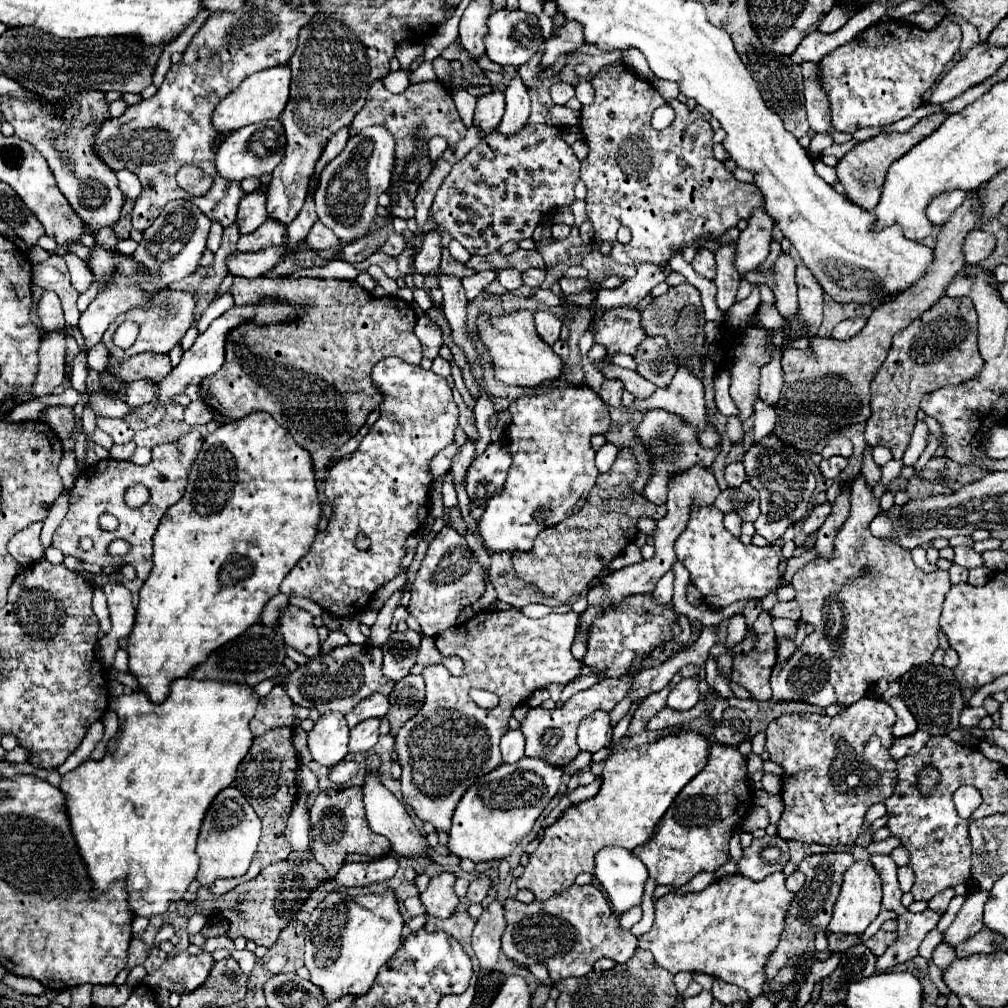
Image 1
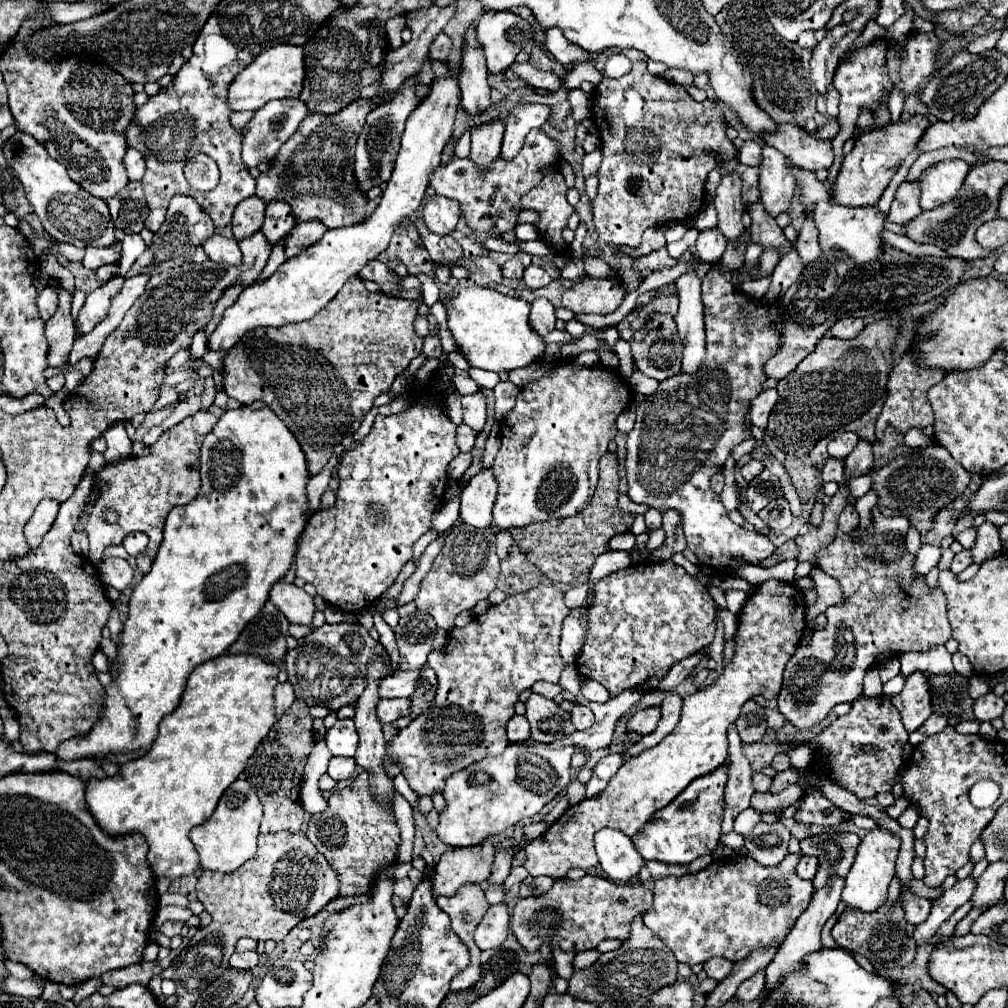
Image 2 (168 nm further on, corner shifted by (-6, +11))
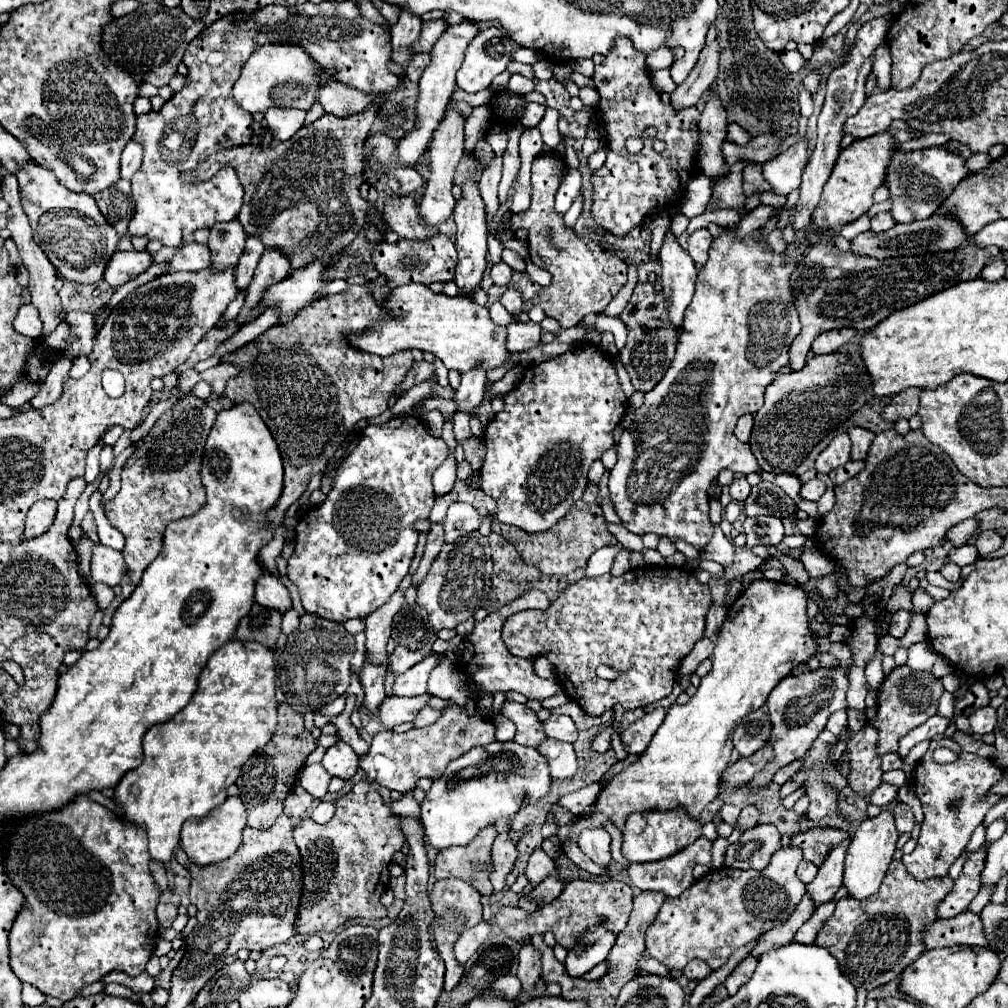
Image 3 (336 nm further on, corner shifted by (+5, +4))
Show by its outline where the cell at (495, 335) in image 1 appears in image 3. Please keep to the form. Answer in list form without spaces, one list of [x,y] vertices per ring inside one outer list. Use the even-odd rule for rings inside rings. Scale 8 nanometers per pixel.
[[[405,284],[405,286],[397,286],[391,290],[391,294],[387,296],[385,304],[381,306],[389,316],[391,320],[383,322],[383,324],[377,324],[373,322],[373,326],[365,328],[363,332],[359,334],[351,334],[347,338],[349,346],[351,348],[357,348],[357,350],[363,350],[363,352],[369,352],[369,354],[377,354],[377,356],[393,356],[397,352],[403,352],[403,350],[421,350],[421,352],[431,352],[433,356],[437,356],[449,370],[457,370],[457,372],[467,372],[469,368],[475,368],[477,364],[485,364],[485,368],[497,368],[501,366],[509,352],[505,348],[505,326],[497,326],[491,318],[489,318],[489,312],[487,308],[475,304],[473,300],[465,298],[463,296],[455,296],[455,298],[449,298],[445,294],[433,294],[427,286],[423,284]]]

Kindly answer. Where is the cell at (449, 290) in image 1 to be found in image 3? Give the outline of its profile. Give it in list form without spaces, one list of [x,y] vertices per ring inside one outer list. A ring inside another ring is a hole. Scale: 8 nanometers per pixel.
[[[413,196],[385,198],[383,204],[383,220],[387,226],[399,234],[399,238],[407,240],[425,240],[437,234],[437,228],[429,228],[429,224],[421,224],[421,214],[417,212],[419,204]]]

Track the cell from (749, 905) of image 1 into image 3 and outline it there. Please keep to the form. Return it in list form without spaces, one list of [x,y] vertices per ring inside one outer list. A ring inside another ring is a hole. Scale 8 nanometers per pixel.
[[[783,846],[773,856],[765,870],[733,870],[733,868],[719,868],[697,880],[689,886],[679,898],[667,898],[657,914],[657,920],[647,930],[647,950],[653,958],[657,958],[667,968],[683,970],[691,960],[701,958],[709,964],[711,970],[721,968],[729,956],[747,944],[749,940],[759,938],[761,934],[769,932],[777,924],[783,924],[801,902],[805,894],[805,884],[795,876],[799,862],[803,860],[803,852],[797,846]]]

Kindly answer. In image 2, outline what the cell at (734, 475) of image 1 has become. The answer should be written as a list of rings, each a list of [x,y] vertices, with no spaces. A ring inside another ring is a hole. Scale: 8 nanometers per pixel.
[[[752,459],[752,461],[748,461],[746,465],[740,467],[740,473],[742,473],[742,477],[744,477],[746,481],[752,481],[762,469],[764,469],[764,465],[762,465],[760,461],[754,461],[754,459]]]

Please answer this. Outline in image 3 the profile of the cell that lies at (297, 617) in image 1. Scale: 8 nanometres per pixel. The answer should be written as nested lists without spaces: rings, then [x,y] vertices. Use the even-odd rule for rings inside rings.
[[[263,574],[257,580],[255,602],[265,608],[273,608],[273,610],[281,610],[281,612],[291,608],[291,598],[289,598],[287,588],[279,582],[279,578],[275,578],[271,574]]]

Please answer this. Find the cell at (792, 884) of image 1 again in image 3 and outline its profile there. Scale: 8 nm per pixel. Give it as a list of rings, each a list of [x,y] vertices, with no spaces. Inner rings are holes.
[[[801,860],[801,864],[799,864],[799,868],[797,868],[797,876],[799,876],[799,880],[803,882],[803,884],[809,884],[809,880],[813,880],[813,876],[817,876],[817,866],[815,864],[811,864],[811,862],[807,862],[807,860]]]

